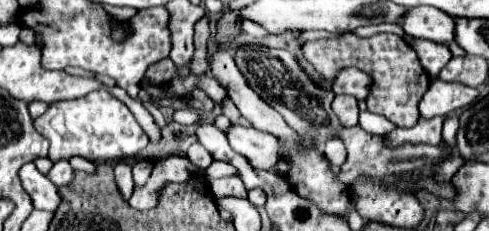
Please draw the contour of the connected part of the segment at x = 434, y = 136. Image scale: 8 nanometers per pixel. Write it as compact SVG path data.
M444 117L434 119L422 119L410 127L410 129L394 129L388 135L388 145L400 145L400 143L430 143L436 145L442 141L442 121Z

